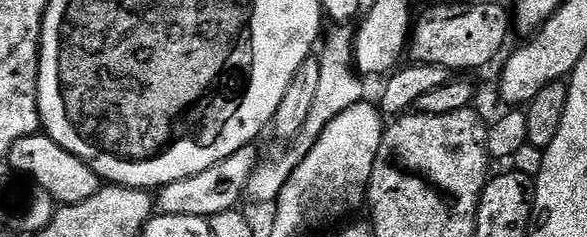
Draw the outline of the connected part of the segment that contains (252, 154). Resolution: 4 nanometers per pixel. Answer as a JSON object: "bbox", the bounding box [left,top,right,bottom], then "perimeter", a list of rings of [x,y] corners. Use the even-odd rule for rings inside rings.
{"bbox":[157,145,260,219],"perimeter":[[[251,145],[244,149],[236,149],[232,157],[224,157],[224,161],[216,161],[204,173],[192,173],[192,177],[184,177],[180,181],[172,181],[168,185],[157,188],[157,214],[168,217],[200,217],[209,219],[216,213],[235,210],[238,202],[243,202],[246,186],[252,173],[258,168],[260,156],[257,146]]]}

